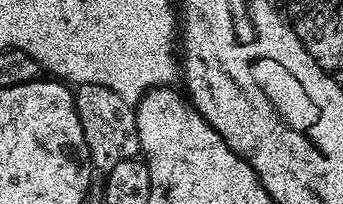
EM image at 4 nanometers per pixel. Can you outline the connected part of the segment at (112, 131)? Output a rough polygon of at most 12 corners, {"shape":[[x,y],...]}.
{"shape":[[78,84],[91,165],[136,158],[135,107],[105,85]]}

